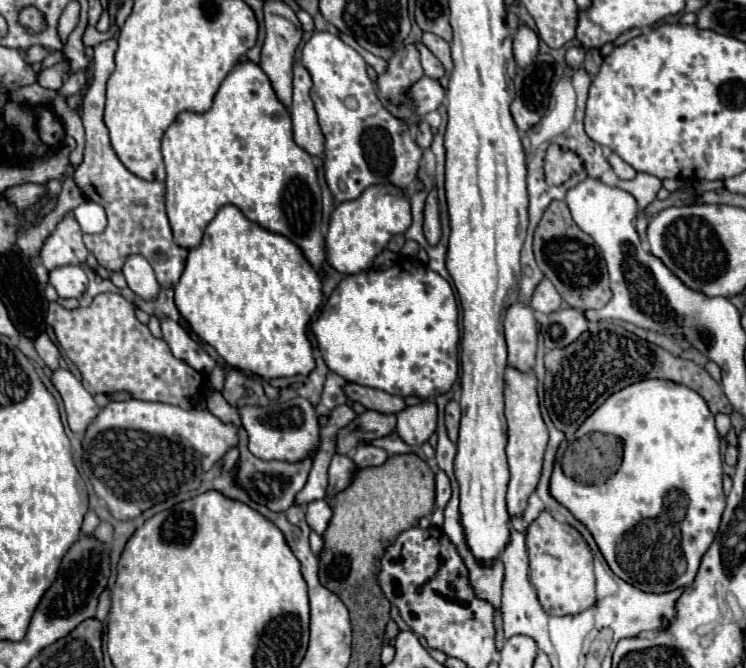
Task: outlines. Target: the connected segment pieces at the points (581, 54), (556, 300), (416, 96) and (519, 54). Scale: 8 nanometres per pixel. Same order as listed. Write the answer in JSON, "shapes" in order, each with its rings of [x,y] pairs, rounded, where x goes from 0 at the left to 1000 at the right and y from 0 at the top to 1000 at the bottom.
{"shapes":[[[[776,66],[776,69],[765,69],[760,75],[760,84],[757,84],[757,93],[765,99],[765,102],[773,102],[784,87],[784,72]]],[[[728,416],[725,425],[717,431],[714,446],[712,446],[712,461],[728,470],[739,470],[741,464],[752,461],[752,443],[747,440],[744,428],[733,416]]],[[[567,114],[554,129],[554,135],[548,135],[548,141],[554,141],[554,150],[559,153],[559,171],[567,174],[567,171],[588,162],[588,156],[597,147],[597,132],[591,129],[588,120],[575,117],[575,114]]],[[[696,36],[696,45],[688,57],[688,81],[696,99],[704,99],[704,93],[714,93],[723,75],[723,57],[714,45],[709,45],[704,36]]]]}

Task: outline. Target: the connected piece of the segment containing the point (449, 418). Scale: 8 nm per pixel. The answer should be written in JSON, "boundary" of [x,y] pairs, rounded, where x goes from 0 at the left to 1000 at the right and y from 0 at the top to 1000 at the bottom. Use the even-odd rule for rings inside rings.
{"boundary":[[[605,599],[597,611],[597,635],[599,635],[599,647],[605,662],[613,662],[613,650],[615,650],[615,626],[618,626],[618,611],[610,599]]]}

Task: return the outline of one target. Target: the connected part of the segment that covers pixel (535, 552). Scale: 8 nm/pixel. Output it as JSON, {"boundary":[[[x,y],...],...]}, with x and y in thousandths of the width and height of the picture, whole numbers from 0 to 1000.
{"boundary":[[[728,763],[720,778],[714,778],[704,799],[709,826],[709,862],[712,874],[720,880],[720,895],[728,913],[739,922],[776,919],[798,904],[798,862],[795,862],[795,832],[787,820],[782,802]]]}

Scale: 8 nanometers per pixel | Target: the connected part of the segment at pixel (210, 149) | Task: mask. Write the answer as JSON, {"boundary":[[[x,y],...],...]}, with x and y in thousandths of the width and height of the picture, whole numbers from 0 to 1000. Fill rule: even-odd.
{"boundary":[[[336,90],[331,93],[320,93],[307,111],[304,117],[299,120],[288,150],[286,150],[286,159],[277,165],[277,168],[243,168],[235,183],[224,192],[221,201],[218,201],[218,240],[221,240],[221,314],[224,314],[224,323],[227,323],[227,335],[229,335],[229,344],[232,344],[232,356],[240,368],[245,371],[259,371],[269,362],[269,353],[272,353],[272,344],[275,338],[288,326],[291,314],[299,311],[302,305],[315,305],[334,329],[345,332],[347,338],[363,344],[363,347],[371,347],[371,350],[379,350],[385,353],[390,362],[395,362],[409,386],[417,392],[420,401],[428,404],[428,410],[436,410],[430,401],[433,401],[433,392],[436,392],[436,374],[433,374],[433,356],[430,356],[430,284],[428,284],[428,275],[425,275],[425,254],[420,249],[420,240],[417,234],[395,216],[393,210],[393,195],[390,195],[390,174],[387,174],[387,165],[379,159],[379,153],[371,147],[358,111],[350,105],[347,96],[339,96]]]}

